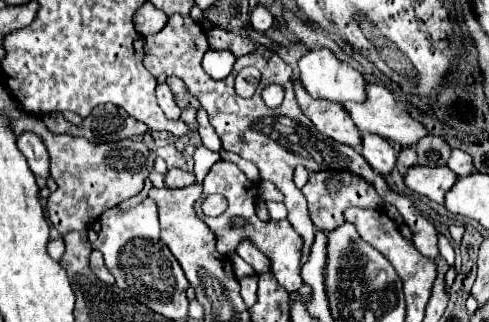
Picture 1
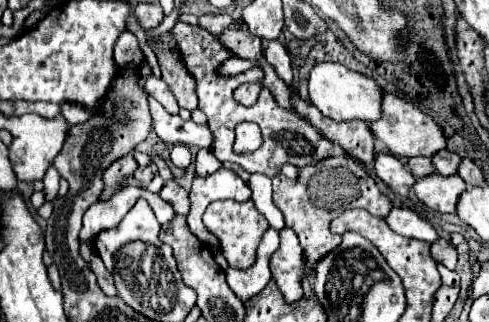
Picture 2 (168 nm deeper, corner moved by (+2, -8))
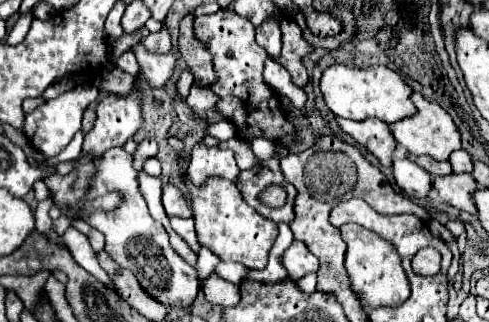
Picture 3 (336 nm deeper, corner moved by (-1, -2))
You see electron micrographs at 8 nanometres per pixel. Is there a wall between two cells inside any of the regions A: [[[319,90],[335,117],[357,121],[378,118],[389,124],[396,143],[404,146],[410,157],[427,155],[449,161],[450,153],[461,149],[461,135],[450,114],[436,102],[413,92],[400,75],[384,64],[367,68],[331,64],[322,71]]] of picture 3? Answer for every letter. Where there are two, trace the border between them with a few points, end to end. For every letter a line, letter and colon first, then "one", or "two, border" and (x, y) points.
A: two, border (413, 92), (409, 99), (416, 111), (408, 117), (403, 117), (389, 124)

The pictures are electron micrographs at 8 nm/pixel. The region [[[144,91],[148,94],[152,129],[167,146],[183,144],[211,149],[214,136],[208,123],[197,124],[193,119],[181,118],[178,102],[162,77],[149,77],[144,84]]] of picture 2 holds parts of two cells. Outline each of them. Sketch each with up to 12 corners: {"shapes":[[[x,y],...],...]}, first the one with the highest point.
{"shapes":[[[151,76],[144,84],[148,97],[166,112],[180,112],[178,102],[162,77]],[[148,97],[152,129],[167,146],[211,149],[208,123],[170,114]]]}

